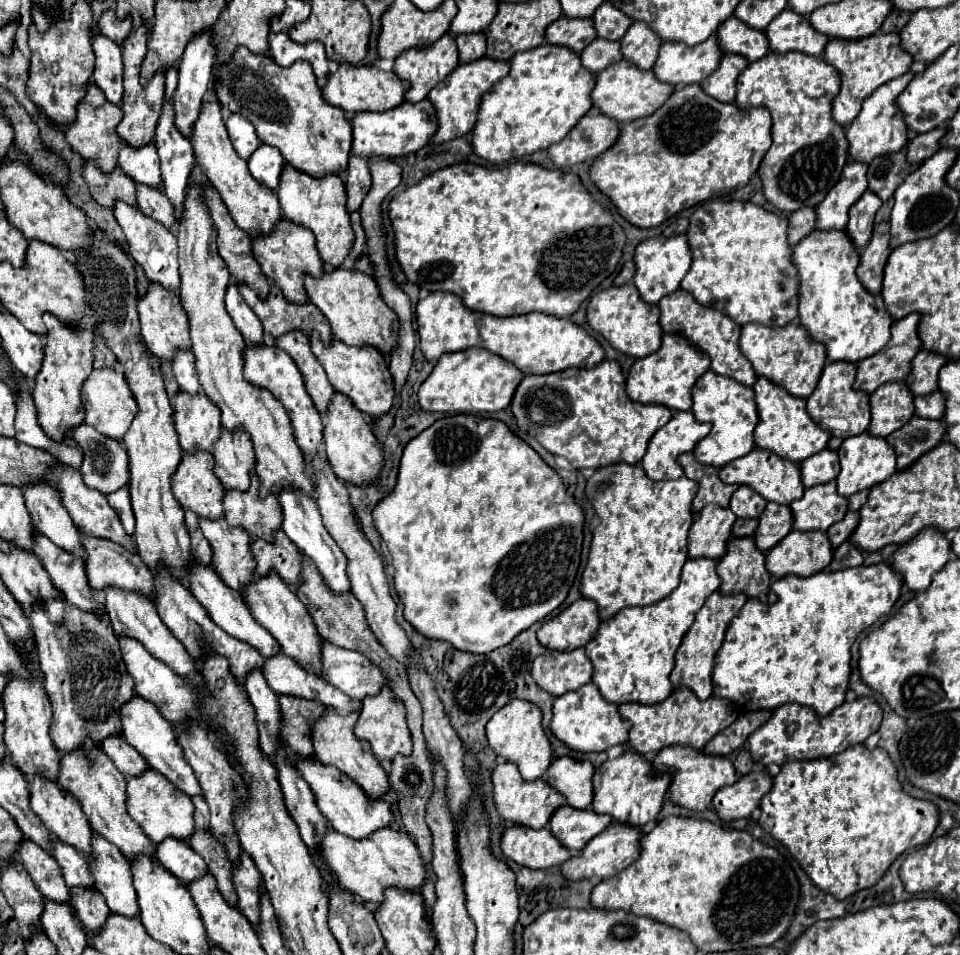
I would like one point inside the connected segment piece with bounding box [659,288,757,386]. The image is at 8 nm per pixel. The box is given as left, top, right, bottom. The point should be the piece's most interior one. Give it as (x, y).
(717, 334)

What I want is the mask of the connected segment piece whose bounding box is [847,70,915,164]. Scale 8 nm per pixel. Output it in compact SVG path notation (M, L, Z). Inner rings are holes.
M907 72L901 78L895 78L887 84L883 84L879 90L875 90L875 94L871 94L861 108L861 114L855 118L855 122L851 122L851 126L847 128L847 140L849 140L849 160L857 160L857 162L867 162L879 154L885 152L899 152L907 140L909 140L909 128L903 120L903 112L899 110L899 106L895 106L897 96L901 94L901 90L907 88L907 84L911 82L911 76L915 76L915 72Z

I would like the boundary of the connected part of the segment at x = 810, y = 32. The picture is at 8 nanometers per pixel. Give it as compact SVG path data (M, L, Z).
M791 8L783 10L769 26L767 26L767 36L773 52L789 52L789 50L799 50L803 54L811 56L821 56L827 38L825 34L819 34L813 30L809 16L795 14Z

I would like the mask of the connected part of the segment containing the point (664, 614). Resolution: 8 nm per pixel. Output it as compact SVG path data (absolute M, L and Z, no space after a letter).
M689 558L673 594L647 608L623 608L611 620L601 622L597 638L585 646L585 654L593 662L593 682L605 700L615 704L657 704L673 692L669 674L675 666L675 652L699 608L721 584L715 566L717 562L711 558Z

